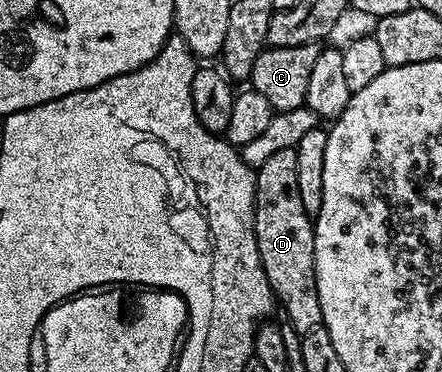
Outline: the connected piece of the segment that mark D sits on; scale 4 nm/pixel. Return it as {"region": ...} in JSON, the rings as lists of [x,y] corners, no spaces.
{"region":[[[283,148],[257,167],[254,179],[254,231],[256,248],[260,248],[260,260],[268,276],[268,284],[280,310],[286,313],[285,321],[299,332],[322,325],[320,296],[316,292],[316,268],[314,267],[314,223],[312,215],[304,212],[300,200],[300,188],[296,181],[296,152],[294,148]]]}

